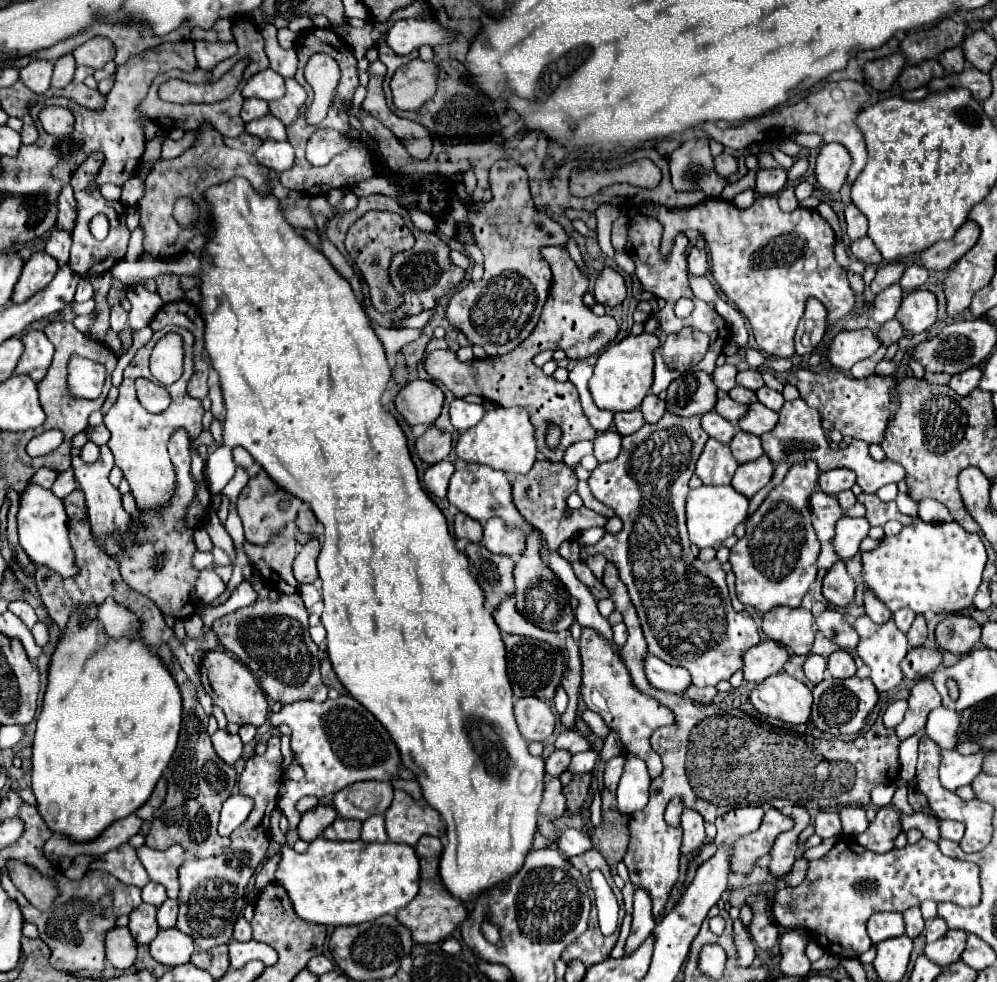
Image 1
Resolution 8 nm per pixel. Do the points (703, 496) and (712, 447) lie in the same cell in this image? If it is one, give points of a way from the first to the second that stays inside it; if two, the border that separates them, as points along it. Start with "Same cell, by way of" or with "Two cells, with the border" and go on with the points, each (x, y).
Two cells, with the border (703, 484), (713, 486), (731, 485)

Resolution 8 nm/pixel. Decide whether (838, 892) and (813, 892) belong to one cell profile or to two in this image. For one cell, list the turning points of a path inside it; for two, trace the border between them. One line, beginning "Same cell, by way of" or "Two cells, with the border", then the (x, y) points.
Same cell, by way of (825, 888)

